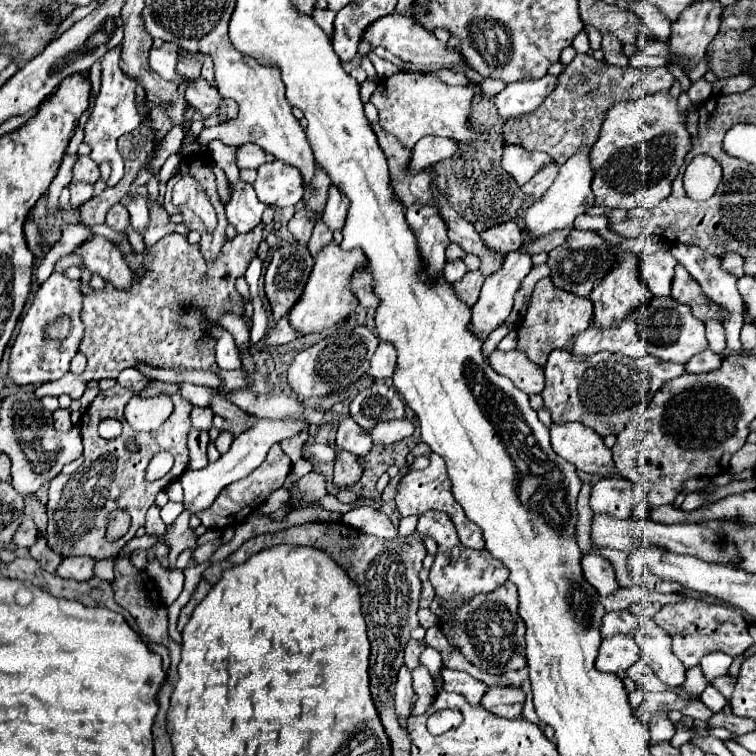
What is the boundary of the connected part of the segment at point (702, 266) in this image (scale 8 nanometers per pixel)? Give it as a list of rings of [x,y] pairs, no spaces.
[[[673,244],[671,246],[671,254],[677,258],[679,264],[683,264],[687,268],[687,272],[699,282],[699,286],[703,288],[705,296],[709,300],[713,300],[715,304],[719,304],[723,310],[727,310],[727,320],[723,322],[725,332],[727,332],[727,352],[729,354],[743,354],[745,350],[741,348],[741,340],[739,340],[739,332],[741,326],[745,324],[743,320],[743,300],[739,296],[737,290],[737,278],[733,274],[729,274],[727,270],[721,268],[721,258],[709,254],[707,250],[699,248],[699,246],[687,246],[687,244]]]

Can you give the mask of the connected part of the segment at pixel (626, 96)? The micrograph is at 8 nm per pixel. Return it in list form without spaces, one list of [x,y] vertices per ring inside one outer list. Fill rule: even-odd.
[[[576,54],[565,72],[559,76],[557,88],[547,96],[547,100],[529,114],[511,118],[503,124],[503,142],[519,144],[527,150],[539,150],[555,154],[555,162],[563,164],[571,154],[575,154],[583,144],[595,142],[605,120],[607,110],[623,100],[637,100],[659,90],[669,90],[675,82],[673,74],[663,68],[633,68],[633,66],[611,66],[607,62],[597,62],[589,54]]]

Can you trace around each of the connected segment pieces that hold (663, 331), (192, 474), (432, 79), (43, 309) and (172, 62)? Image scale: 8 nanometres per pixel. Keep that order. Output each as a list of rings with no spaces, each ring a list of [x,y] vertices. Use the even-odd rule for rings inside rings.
[[[651,298],[645,306],[635,310],[631,316],[627,316],[617,326],[601,330],[595,324],[591,324],[585,332],[579,332],[575,336],[573,354],[589,356],[589,354],[595,354],[601,350],[621,352],[631,358],[639,358],[643,354],[653,354],[661,360],[687,364],[687,360],[691,360],[691,356],[707,350],[705,322],[695,318],[691,314],[691,308],[687,308],[685,304],[679,304],[673,298]]]
[[[255,420],[255,424],[249,430],[245,430],[243,434],[239,434],[233,440],[229,452],[219,456],[217,462],[207,464],[203,470],[187,470],[187,474],[181,478],[181,484],[185,490],[185,498],[183,498],[185,510],[189,510],[189,514],[193,516],[193,514],[209,508],[225,486],[229,486],[231,482],[239,480],[239,478],[247,476],[251,470],[255,470],[265,460],[265,454],[273,444],[279,444],[281,440],[297,434],[303,428],[307,428],[307,424],[303,424],[303,420],[297,420],[297,422],[293,422],[293,420]]]
[[[399,72],[377,84],[371,94],[371,104],[379,110],[379,124],[389,134],[395,134],[405,148],[413,148],[423,136],[443,136],[453,140],[475,140],[479,132],[469,124],[473,88],[447,86],[433,74]]]
[[[53,272],[49,280],[37,290],[35,300],[21,320],[21,330],[13,342],[9,356],[9,382],[15,386],[41,386],[59,380],[67,370],[71,358],[79,352],[79,342],[83,336],[83,322],[79,318],[83,294],[79,290],[79,280],[69,280],[61,272]],[[59,316],[71,320],[71,332],[63,340],[45,340],[47,324],[55,322]]]
[[[165,42],[161,48],[151,48],[149,52],[149,66],[153,72],[157,72],[161,78],[177,84],[185,84],[185,78],[177,76],[177,46],[171,42]]]

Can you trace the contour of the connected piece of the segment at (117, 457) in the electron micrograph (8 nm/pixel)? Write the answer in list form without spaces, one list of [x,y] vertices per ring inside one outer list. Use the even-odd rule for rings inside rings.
[[[155,382],[141,396],[147,398],[147,396],[155,396],[161,392],[171,396],[175,408],[173,408],[173,414],[169,416],[169,420],[163,424],[163,428],[157,428],[157,432],[131,432],[131,428],[127,426],[127,422],[123,418],[123,410],[133,394],[131,394],[131,390],[123,390],[119,386],[115,386],[107,392],[99,392],[97,398],[91,402],[91,406],[85,410],[85,414],[81,416],[79,426],[81,426],[81,440],[83,440],[83,448],[85,448],[83,450],[85,462],[77,468],[75,474],[69,474],[69,476],[59,474],[49,484],[49,502],[47,502],[49,526],[47,526],[45,538],[47,538],[49,548],[59,552],[61,556],[91,556],[93,560],[105,560],[105,558],[117,556],[123,550],[123,546],[135,536],[137,528],[141,528],[145,524],[145,514],[147,514],[149,506],[155,504],[155,496],[185,472],[187,462],[189,462],[189,456],[187,456],[187,434],[191,430],[189,414],[193,410],[193,406],[179,396],[175,384],[167,384],[167,382]],[[103,418],[121,420],[125,426],[123,434],[111,442],[103,440],[97,434],[97,424]],[[131,438],[141,448],[137,454],[131,454],[125,450],[125,440],[131,440]],[[161,450],[171,452],[175,456],[175,464],[163,480],[147,482],[145,468],[151,458]],[[119,508],[129,512],[131,528],[123,538],[119,538],[115,542],[107,542],[105,540],[107,516],[109,516],[109,512],[119,510]]]

